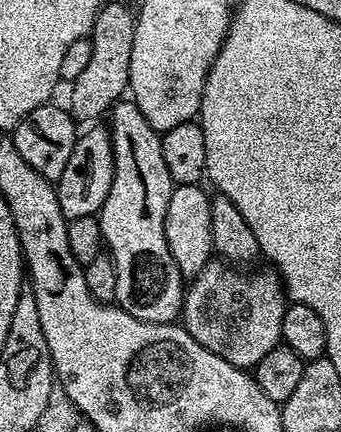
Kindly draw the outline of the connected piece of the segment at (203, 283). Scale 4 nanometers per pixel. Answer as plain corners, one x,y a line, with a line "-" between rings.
211,260
198,274
192,275
191,281
188,283
185,291
185,300
183,303
183,325
186,332
191,336
195,336
195,340
199,340
199,344
203,344
203,348
215,352
215,356
223,356
223,360
227,360
227,364
235,364
241,370
249,370
250,368
257,367
263,356
267,355
267,352
271,352
276,346
282,345
283,312
287,305
287,295
284,286
281,284
280,274
269,268
259,271
258,274
249,273
253,272
246,272
241,268
234,268
224,260

